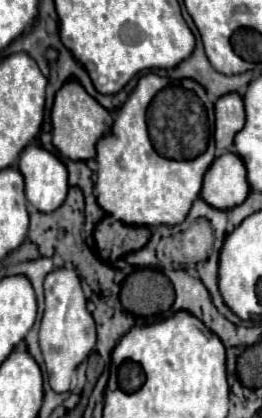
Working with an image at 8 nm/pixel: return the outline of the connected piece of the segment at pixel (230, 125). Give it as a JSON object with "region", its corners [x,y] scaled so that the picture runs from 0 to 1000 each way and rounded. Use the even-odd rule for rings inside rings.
{"region":[[[912,222],[851,227],[821,246],[821,347],[828,356],[866,356],[889,347],[905,313],[935,299],[927,232]]]}

